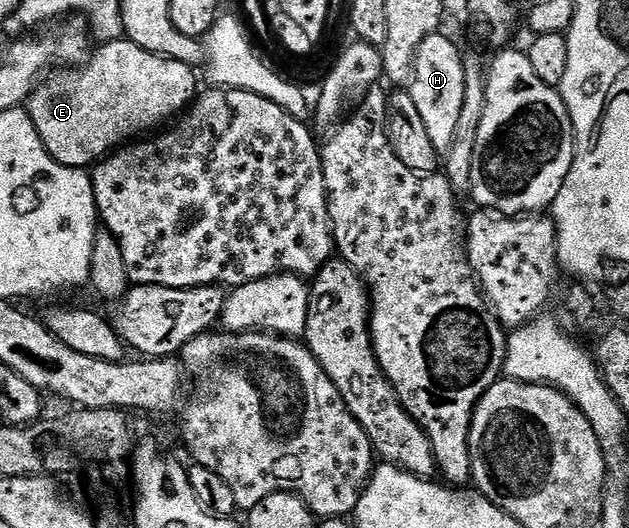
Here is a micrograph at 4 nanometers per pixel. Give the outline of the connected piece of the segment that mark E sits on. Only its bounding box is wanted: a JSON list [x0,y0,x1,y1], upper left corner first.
[27,37,199,169]

